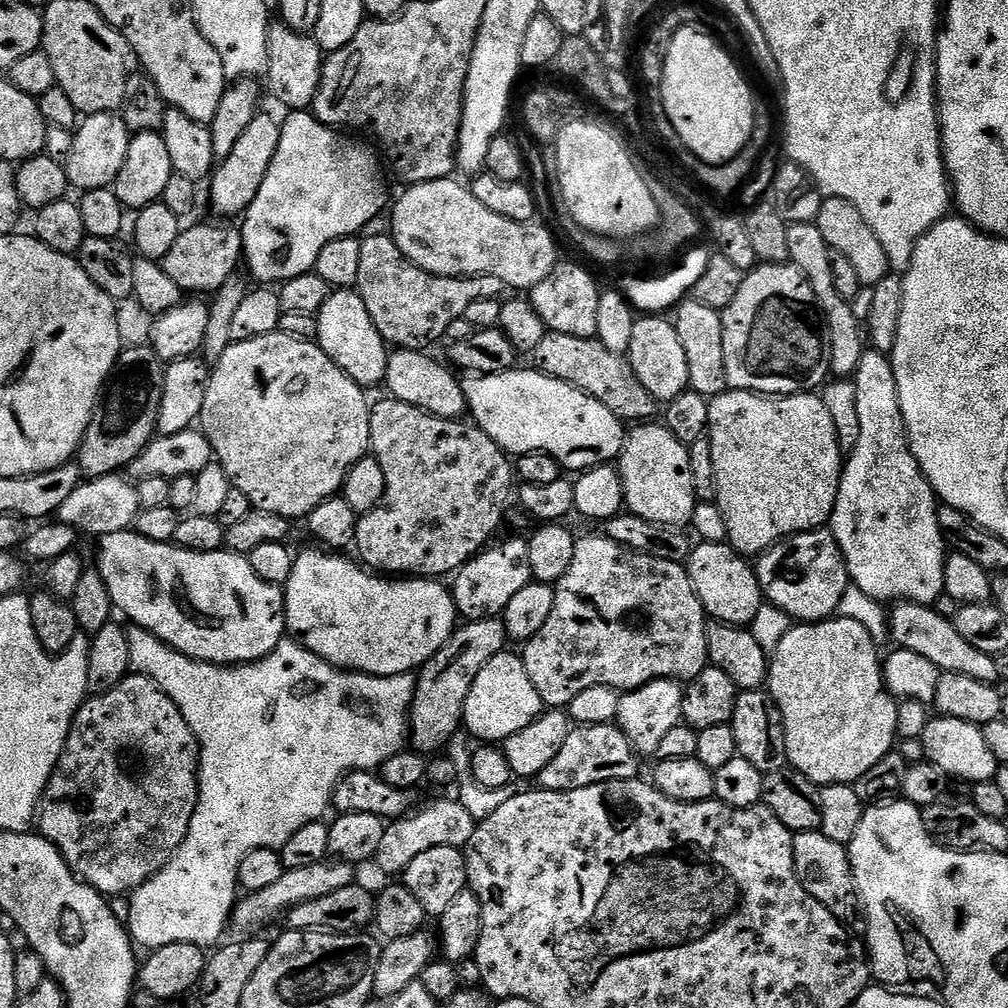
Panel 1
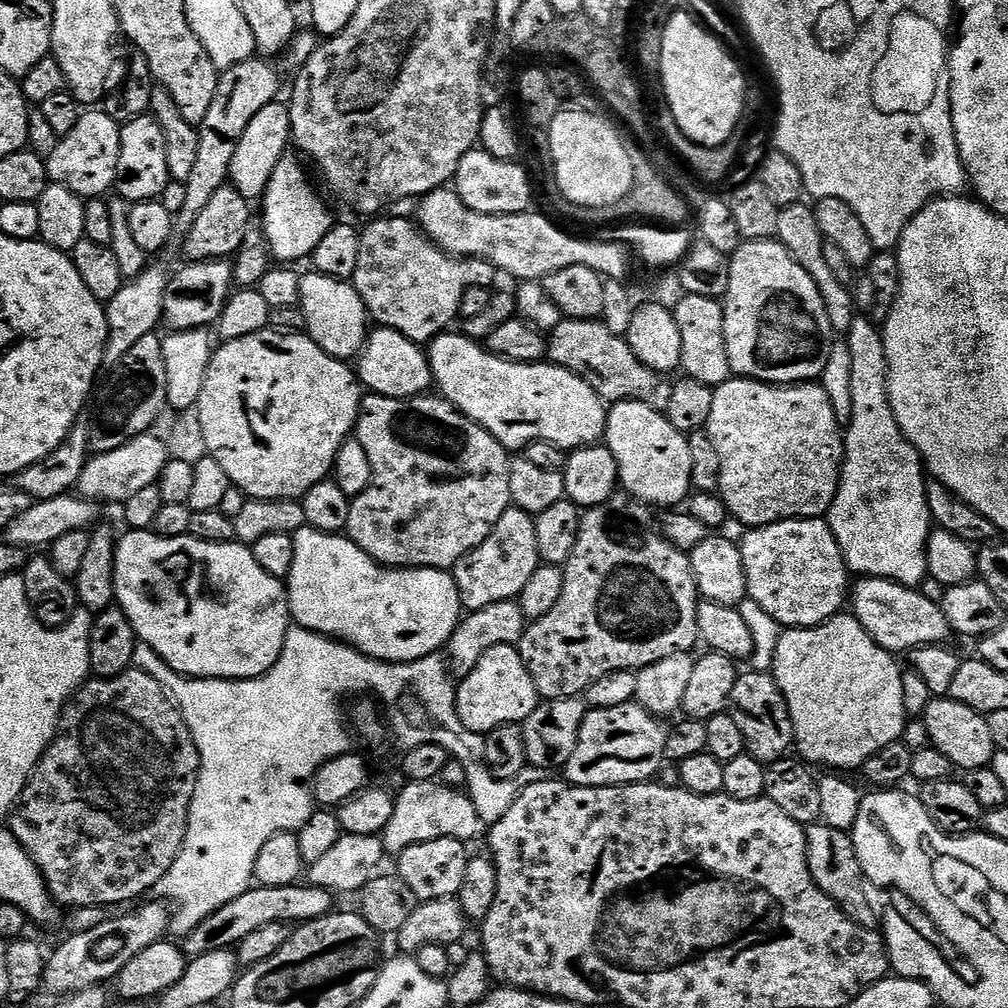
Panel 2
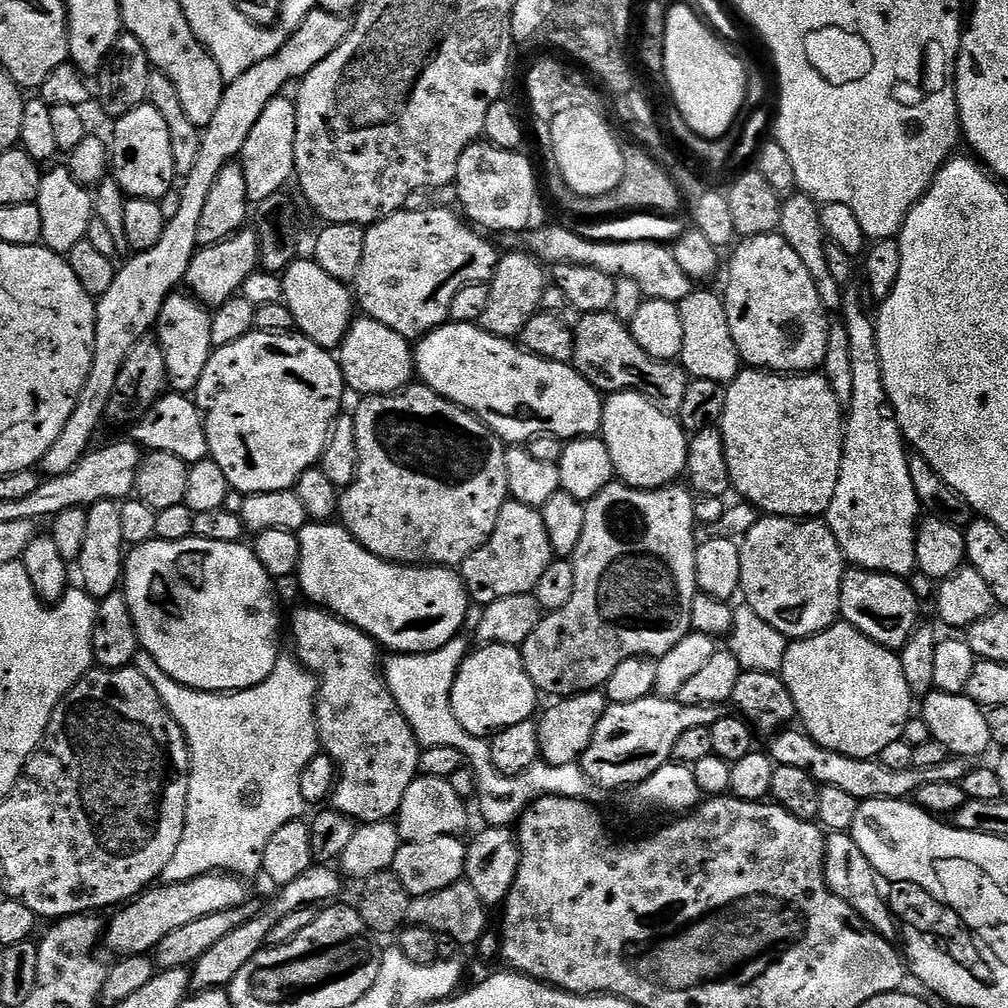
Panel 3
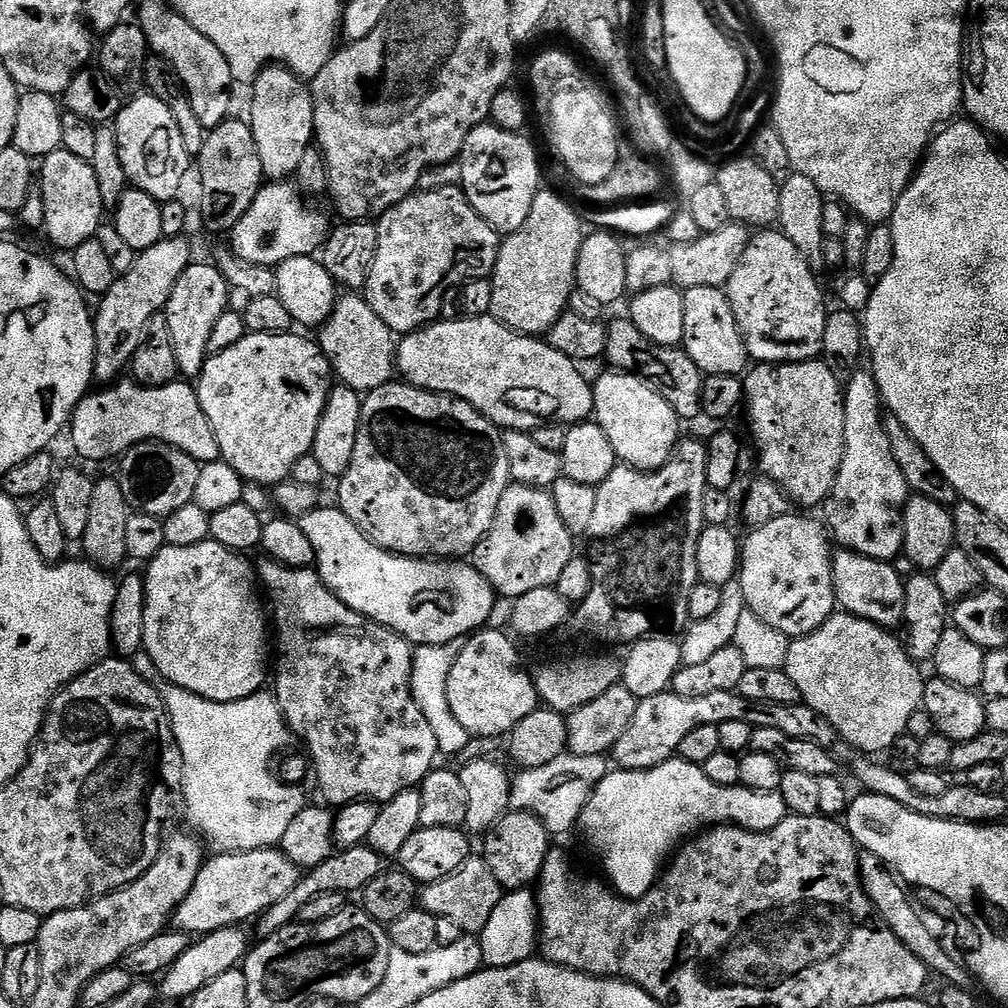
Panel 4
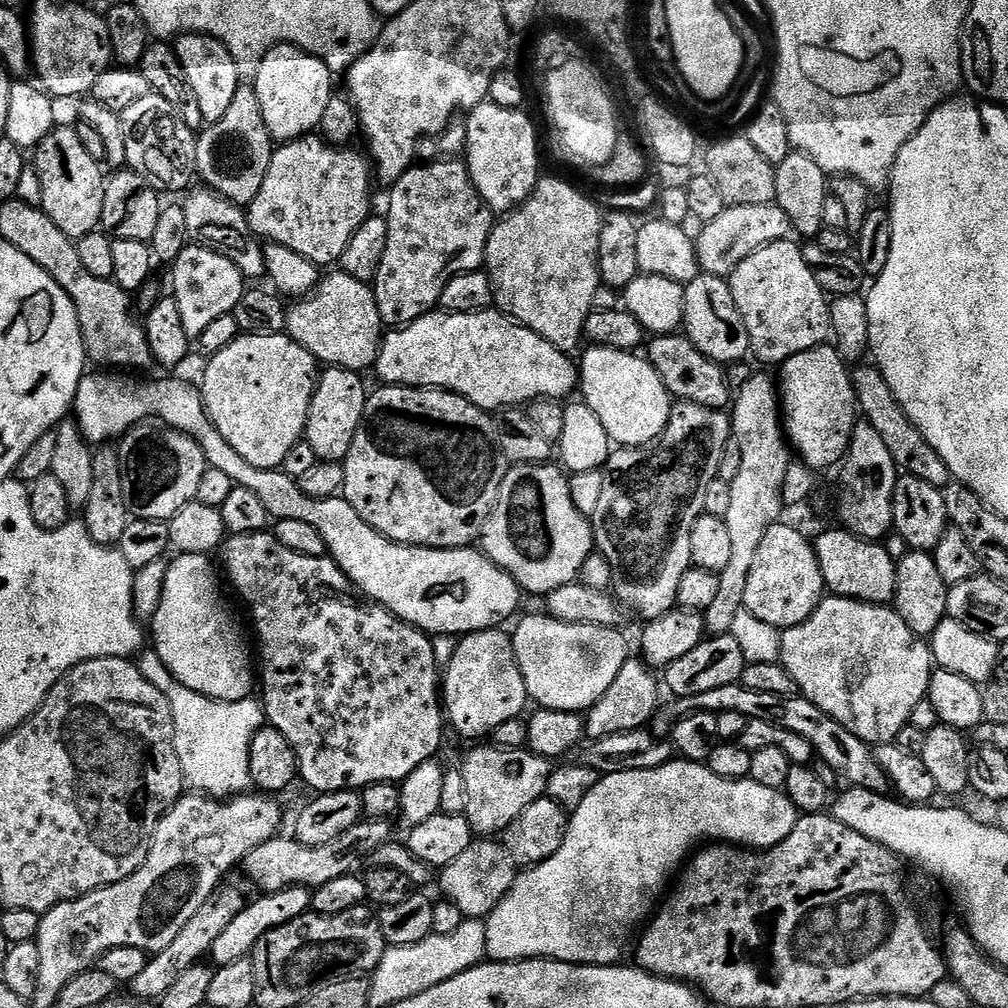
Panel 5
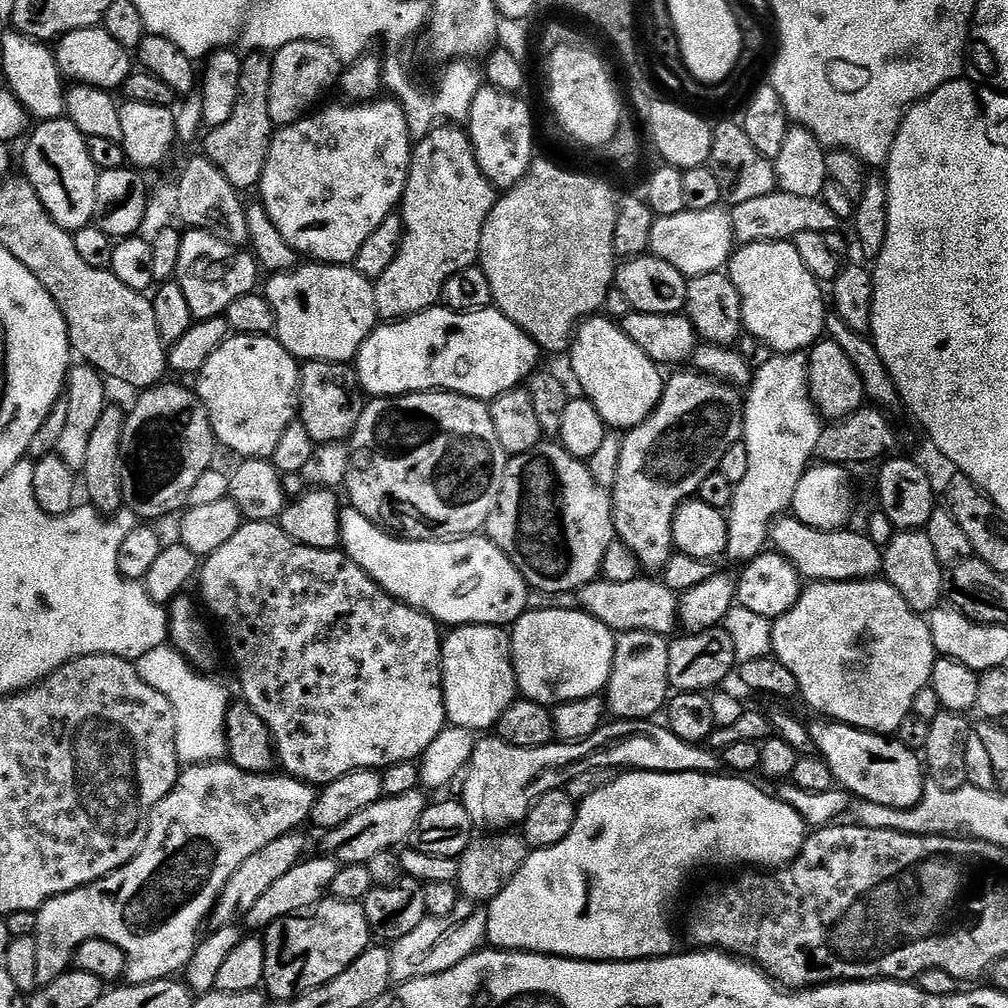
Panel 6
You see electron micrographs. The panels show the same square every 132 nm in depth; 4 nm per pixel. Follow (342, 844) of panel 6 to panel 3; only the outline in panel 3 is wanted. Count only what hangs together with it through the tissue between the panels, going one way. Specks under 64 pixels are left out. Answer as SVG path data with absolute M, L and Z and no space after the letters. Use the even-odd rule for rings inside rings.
M210 872L207 876L199 876L177 884L161 883L140 893L135 900L123 905L115 913L116 917L106 924L102 937L117 957L142 956L151 953L174 930L195 922L198 918L206 918L206 914L216 914L218 910L230 910L249 903L248 888L239 876L222 872Z

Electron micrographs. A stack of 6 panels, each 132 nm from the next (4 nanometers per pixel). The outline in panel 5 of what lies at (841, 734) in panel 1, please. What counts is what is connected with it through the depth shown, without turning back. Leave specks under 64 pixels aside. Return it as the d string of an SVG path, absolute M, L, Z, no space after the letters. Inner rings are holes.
M829 595L821 600L814 610L814 614L810 614L810 618L806 618L806 622L802 622L793 628L783 629L780 663L788 671L790 678L794 678L799 695L805 696L810 702L814 702L814 706L818 706L818 710L830 714L830 718L834 718L834 722L846 726L846 730L850 730L850 734L854 734L859 740L866 741L869 746L890 744L895 741L898 730L902 730L907 726L910 713L914 711L914 706L918 706L918 702L926 699L930 678L934 671L931 647L921 637L916 636L914 630L910 630L910 626L906 626L906 622L902 622L902 618L896 613L895 607L883 604L867 604L861 600L851 600L845 596L834 595Z

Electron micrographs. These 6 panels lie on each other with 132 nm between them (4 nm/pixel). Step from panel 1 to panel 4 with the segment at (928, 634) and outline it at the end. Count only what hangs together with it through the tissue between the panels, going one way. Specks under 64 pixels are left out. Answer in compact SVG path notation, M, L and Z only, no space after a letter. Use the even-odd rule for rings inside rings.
M840 550L832 558L832 577L836 603L843 611L889 630L899 629L903 625L906 614L906 580L895 572L889 561Z

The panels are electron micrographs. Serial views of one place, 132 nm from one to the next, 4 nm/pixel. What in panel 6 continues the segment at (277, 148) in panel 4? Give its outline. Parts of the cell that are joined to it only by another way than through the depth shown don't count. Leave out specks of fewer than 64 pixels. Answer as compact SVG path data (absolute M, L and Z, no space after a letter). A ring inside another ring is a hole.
M313 40L290 42L278 49L272 56L270 78L270 118L273 125L293 124L309 115L321 103L320 96L326 95L331 88L333 91L341 68L336 55L324 44Z

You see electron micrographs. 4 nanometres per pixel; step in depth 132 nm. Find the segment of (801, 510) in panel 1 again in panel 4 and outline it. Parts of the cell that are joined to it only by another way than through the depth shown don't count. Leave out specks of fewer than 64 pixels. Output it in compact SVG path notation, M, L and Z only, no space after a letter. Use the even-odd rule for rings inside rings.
M823 359L815 360L799 360L793 364L761 364L757 363L743 377L744 381L744 404L746 412L748 408L748 428L752 431L752 440L756 443L756 460L760 463L760 472L770 477L774 482L778 482L778 486L782 486L782 490L792 501L793 505L802 507L804 510L812 510L808 508L819 509L821 505L827 501L829 494L832 492L834 482L838 478L838 470L842 466L842 458L844 457L844 431L846 430L846 422L844 421L844 388L842 382L838 378L834 378L834 374L830 370L830 366L824 364Z

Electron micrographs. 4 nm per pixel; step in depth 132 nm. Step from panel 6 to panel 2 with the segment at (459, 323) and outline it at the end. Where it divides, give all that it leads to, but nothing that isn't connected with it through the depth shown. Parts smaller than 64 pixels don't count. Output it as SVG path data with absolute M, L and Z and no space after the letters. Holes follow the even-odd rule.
M449 330L437 336L427 345L426 351L439 395L453 404L462 415L482 426L503 448L523 450L536 440L545 440L557 444L559 448L575 450L596 446L603 441L604 427L608 421L605 401L601 400L598 394L594 394L594 390L590 390L590 386L586 386L582 378L570 374L570 370L551 362L519 364L513 360L503 360L488 351L483 343L474 341L456 330Z

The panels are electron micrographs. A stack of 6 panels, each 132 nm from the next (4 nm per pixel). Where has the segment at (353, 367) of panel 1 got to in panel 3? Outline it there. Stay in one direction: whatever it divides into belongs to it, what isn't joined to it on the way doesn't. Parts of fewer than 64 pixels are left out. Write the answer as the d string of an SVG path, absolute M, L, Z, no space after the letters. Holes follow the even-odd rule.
M297 258L293 260L285 272L282 273L284 282L284 299L283 303L288 305L290 314L294 314L294 322L300 335L310 338L318 346L329 350L339 349L340 343L346 338L348 328L352 325L354 319L354 292L351 287L343 280L335 280L330 278L330 274L326 274L326 270L322 270L322 266L318 266L315 259Z

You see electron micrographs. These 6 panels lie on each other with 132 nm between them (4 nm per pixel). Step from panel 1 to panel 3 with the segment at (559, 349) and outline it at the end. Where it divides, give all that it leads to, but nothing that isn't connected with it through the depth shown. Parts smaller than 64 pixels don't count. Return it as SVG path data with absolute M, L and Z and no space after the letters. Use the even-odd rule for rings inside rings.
M585 312L574 324L574 354L571 365L596 387L601 394L640 392L654 401L663 412L679 413L682 397L690 379L679 363L650 358L638 342L634 342L631 327L619 320L615 312Z

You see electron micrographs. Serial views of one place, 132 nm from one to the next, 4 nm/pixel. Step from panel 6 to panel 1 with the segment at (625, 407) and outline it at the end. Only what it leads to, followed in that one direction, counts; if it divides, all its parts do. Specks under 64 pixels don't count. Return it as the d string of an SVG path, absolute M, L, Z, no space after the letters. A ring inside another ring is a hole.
M640 422L627 433L618 457L618 471L624 483L627 511L646 522L679 529L692 523L698 503L694 478L690 474L689 445L678 442L660 422Z

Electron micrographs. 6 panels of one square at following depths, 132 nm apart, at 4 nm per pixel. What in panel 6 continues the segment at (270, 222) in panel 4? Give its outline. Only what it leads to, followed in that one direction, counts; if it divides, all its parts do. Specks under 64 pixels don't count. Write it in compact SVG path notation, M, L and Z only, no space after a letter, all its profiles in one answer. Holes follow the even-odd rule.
M377 98L371 102L339 103L332 104L329 108L321 107L319 110L304 116L301 120L294 121L293 124L283 125L273 135L270 154L266 158L266 170L262 170L262 178L258 185L258 193L260 192L258 200L259 203L263 204L266 214L274 222L274 226L278 226L278 234L282 234L282 238L286 238L286 242L301 257L321 264L348 266L355 261L358 250L362 247L362 242L366 242L366 238L370 234L374 234L374 230L378 230L378 226L382 226L382 222L386 222L386 218L393 215L397 211L398 205L403 201L408 171L412 165L414 143L408 136L406 114L403 113L402 106L397 99Z

